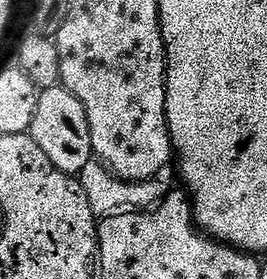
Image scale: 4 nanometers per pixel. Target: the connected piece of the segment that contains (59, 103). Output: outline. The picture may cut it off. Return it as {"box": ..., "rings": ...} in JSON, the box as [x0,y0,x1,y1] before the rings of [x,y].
{"box":[30,84,94,175],"rings":[[[57,84],[49,89],[40,90],[38,111],[34,111],[34,123],[30,135],[38,147],[58,167],[58,171],[78,175],[94,159],[92,152],[92,136],[90,135],[90,119],[86,119],[86,107],[69,89]]]}

